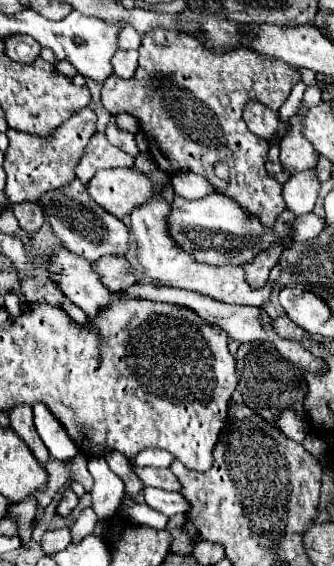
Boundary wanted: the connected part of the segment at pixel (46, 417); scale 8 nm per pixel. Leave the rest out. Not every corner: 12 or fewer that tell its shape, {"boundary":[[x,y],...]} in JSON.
{"boundary":[[43,403],[33,405],[37,433],[53,459],[77,455],[75,443]]}

